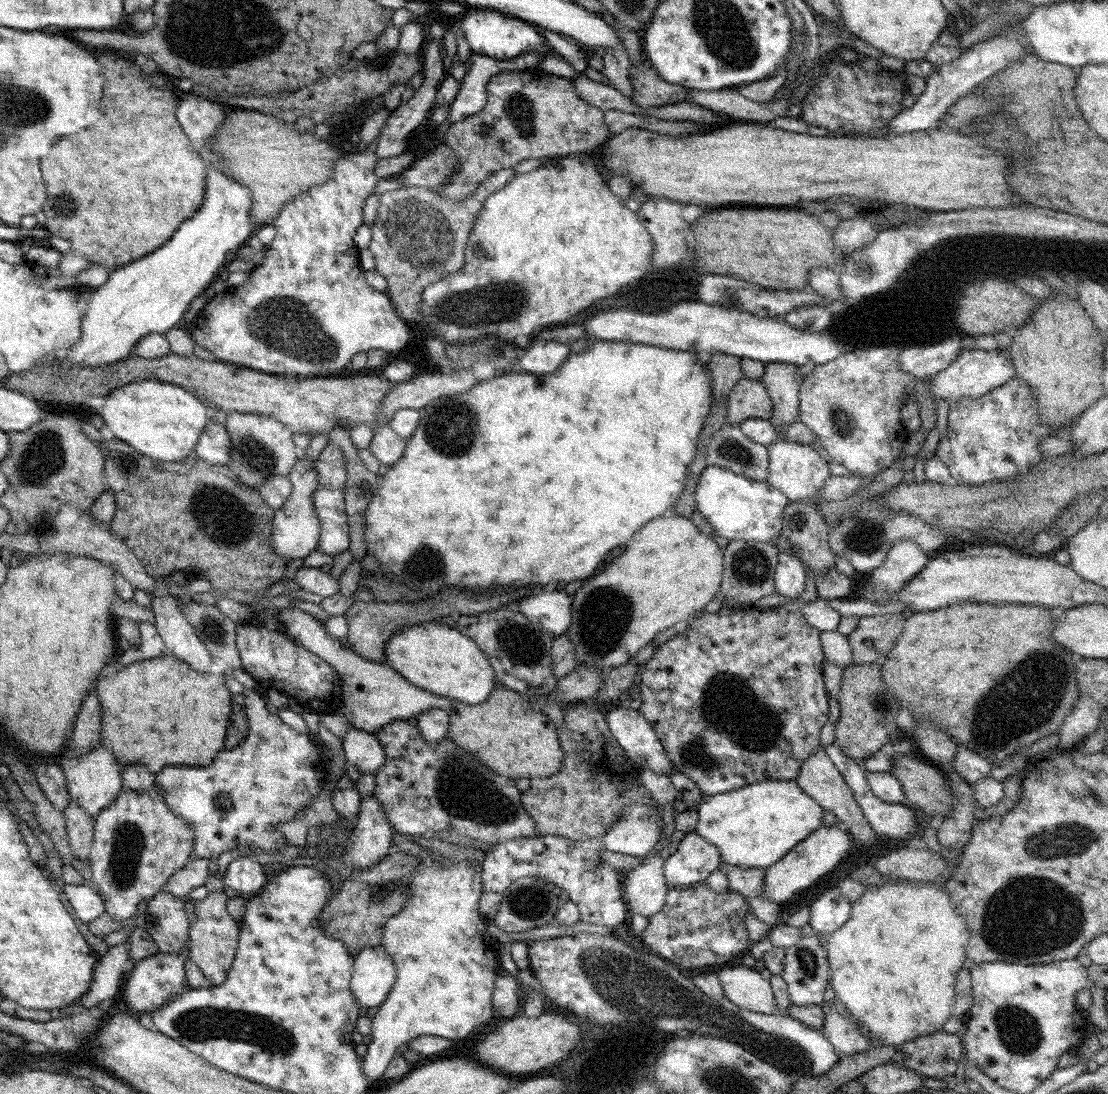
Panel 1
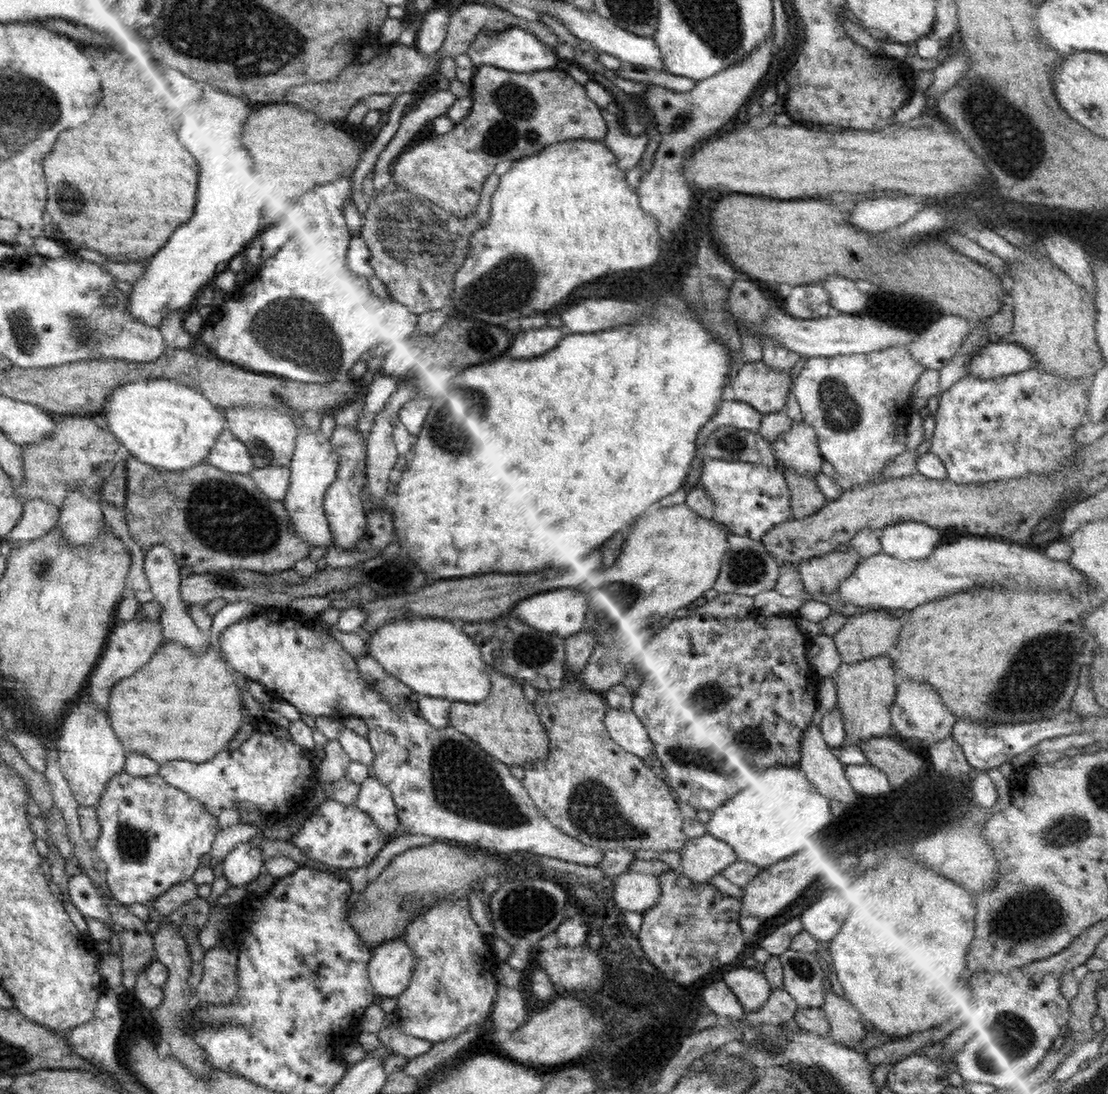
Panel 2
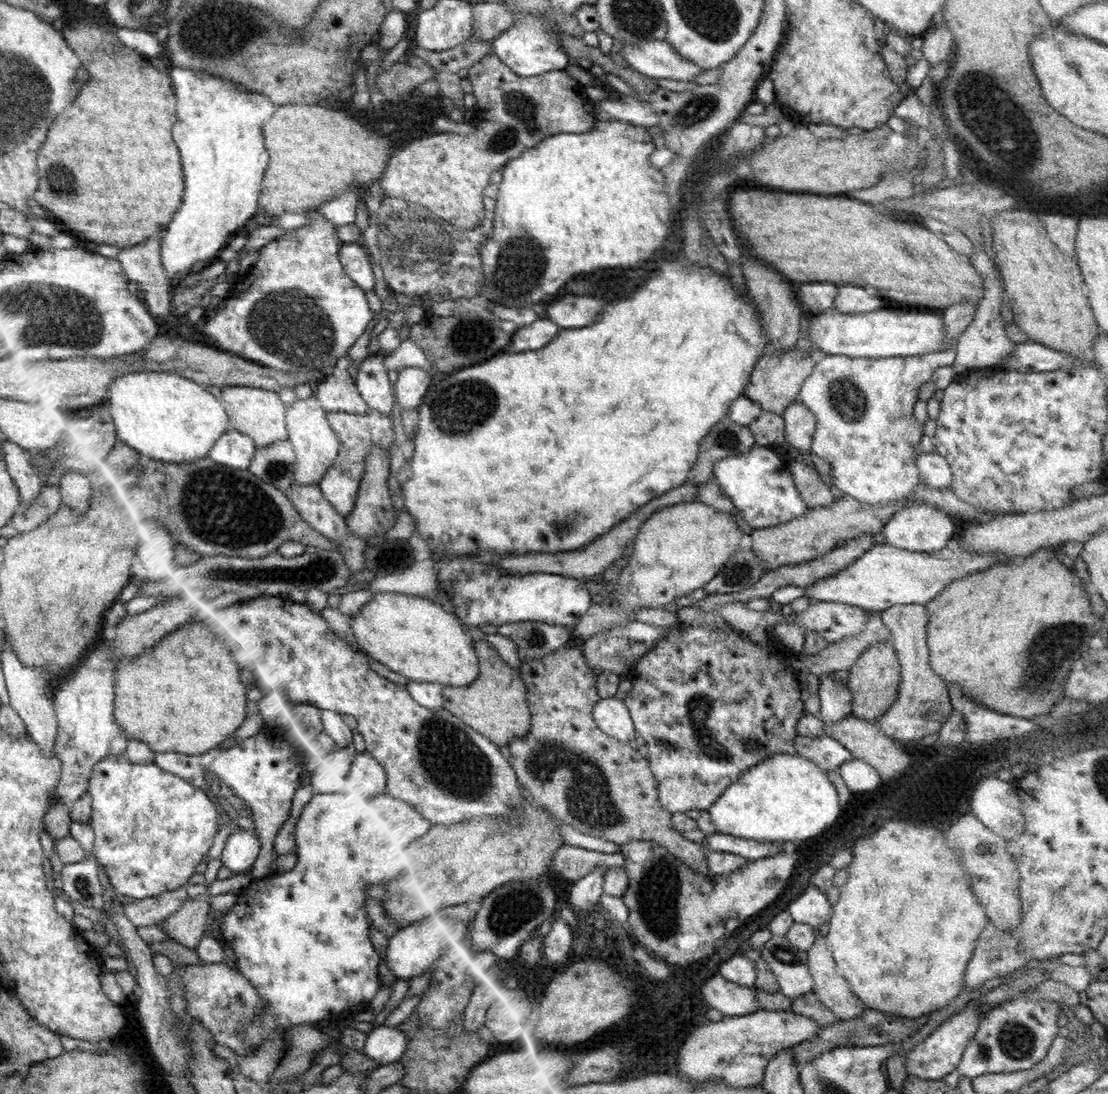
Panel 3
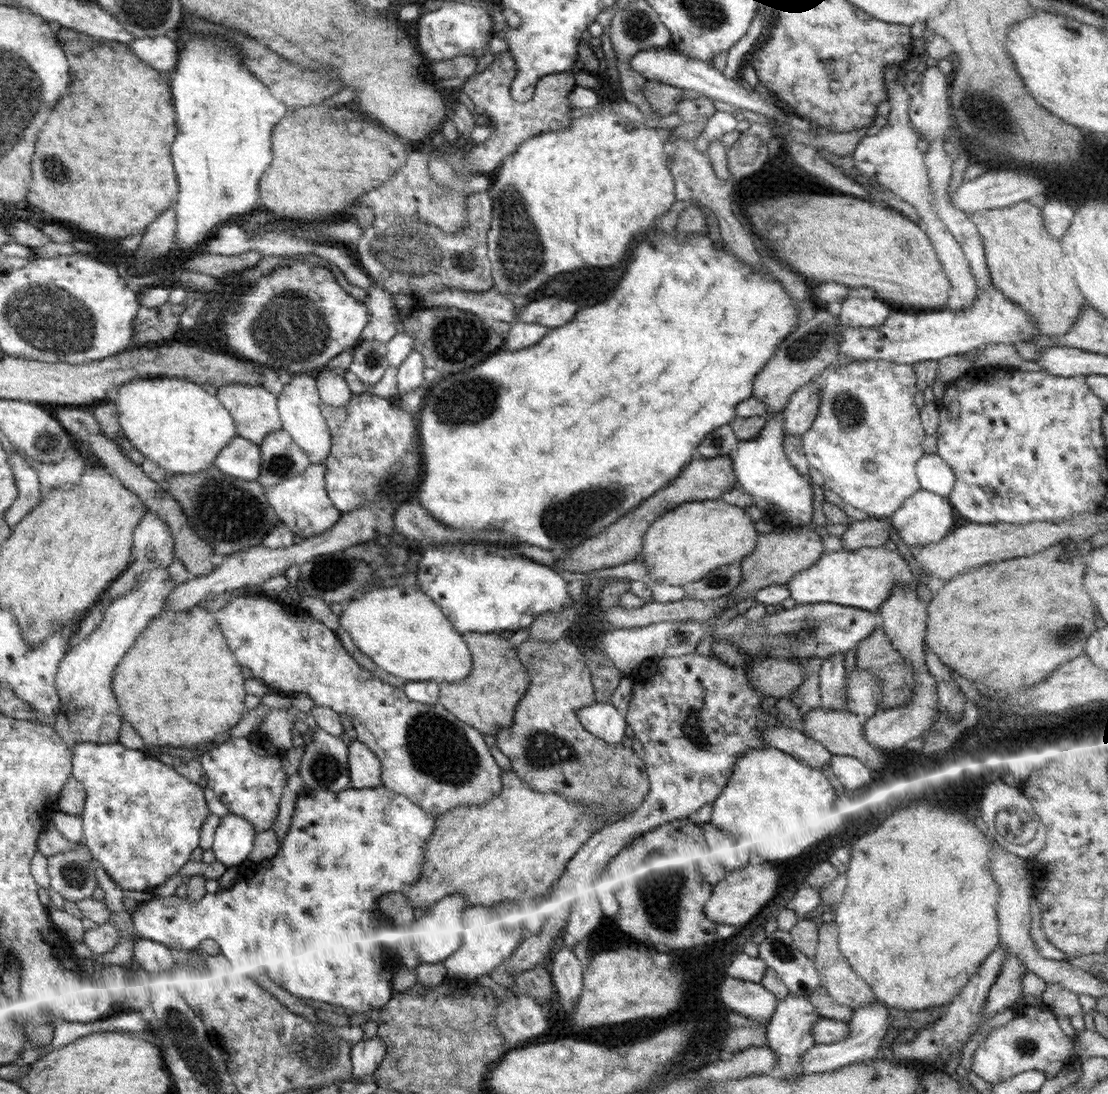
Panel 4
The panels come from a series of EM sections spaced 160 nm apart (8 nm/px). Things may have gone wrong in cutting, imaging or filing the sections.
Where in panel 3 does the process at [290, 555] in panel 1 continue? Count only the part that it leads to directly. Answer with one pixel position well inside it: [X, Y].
[318, 447]

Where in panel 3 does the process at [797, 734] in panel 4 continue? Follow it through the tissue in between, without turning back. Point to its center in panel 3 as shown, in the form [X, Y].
[827, 753]

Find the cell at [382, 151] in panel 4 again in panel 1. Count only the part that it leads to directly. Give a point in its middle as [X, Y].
[274, 160]

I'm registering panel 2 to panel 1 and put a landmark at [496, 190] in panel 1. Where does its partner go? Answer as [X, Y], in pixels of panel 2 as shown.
[492, 186]

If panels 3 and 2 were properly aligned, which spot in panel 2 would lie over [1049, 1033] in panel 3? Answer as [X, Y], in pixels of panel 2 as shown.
[1047, 1032]

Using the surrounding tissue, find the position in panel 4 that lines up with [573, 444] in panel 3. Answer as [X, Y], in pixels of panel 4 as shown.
[570, 448]

